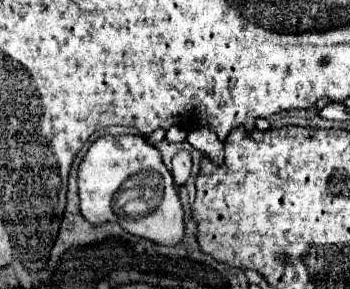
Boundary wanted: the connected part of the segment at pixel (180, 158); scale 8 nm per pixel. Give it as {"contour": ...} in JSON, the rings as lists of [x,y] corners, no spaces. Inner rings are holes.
{"contour":[[[179,151],[173,157],[173,167],[171,167],[171,175],[177,187],[183,187],[191,175],[191,155],[189,151]]]}

